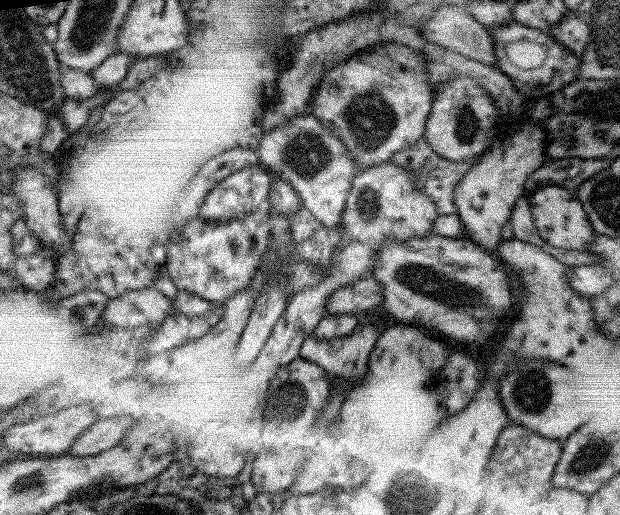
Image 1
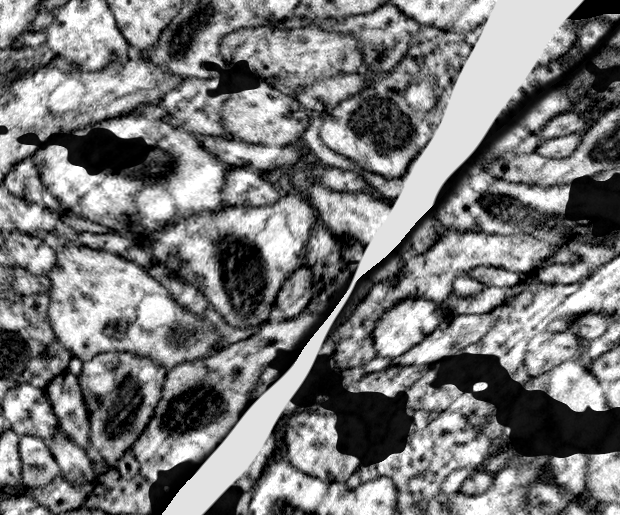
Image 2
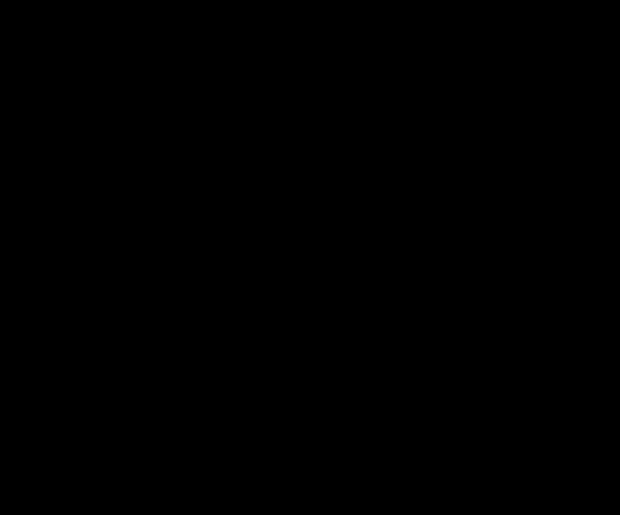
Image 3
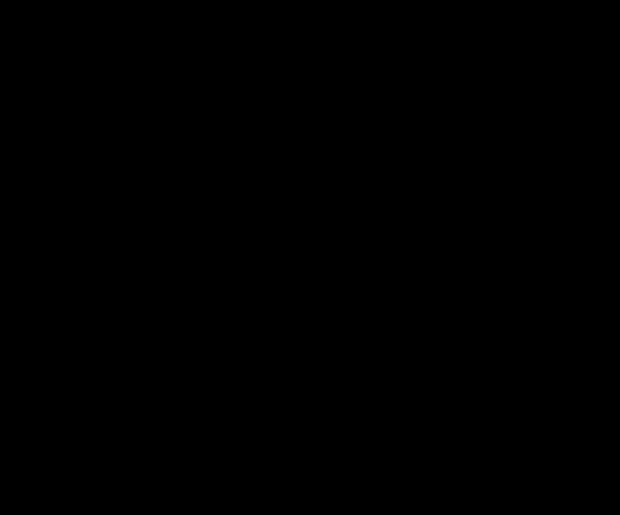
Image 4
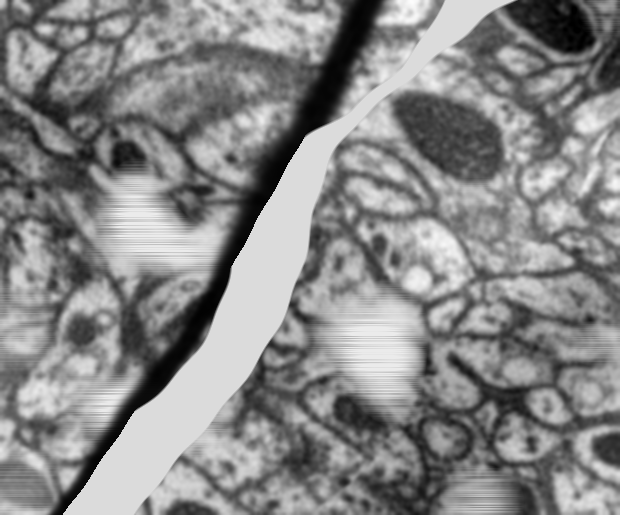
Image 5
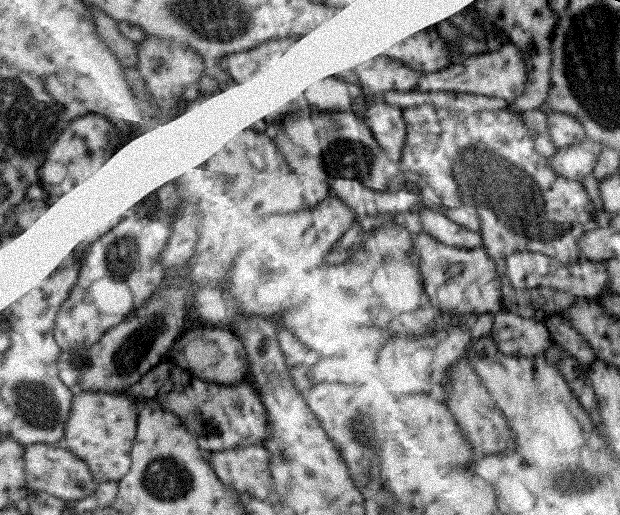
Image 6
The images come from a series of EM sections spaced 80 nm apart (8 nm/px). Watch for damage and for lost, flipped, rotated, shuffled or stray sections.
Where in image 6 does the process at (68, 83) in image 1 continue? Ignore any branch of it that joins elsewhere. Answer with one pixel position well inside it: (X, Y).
(572, 163)

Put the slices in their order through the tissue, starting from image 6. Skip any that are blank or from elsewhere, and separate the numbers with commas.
6, 5, 1, 2

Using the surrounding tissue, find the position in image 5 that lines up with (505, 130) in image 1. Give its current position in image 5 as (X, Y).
(82, 152)

